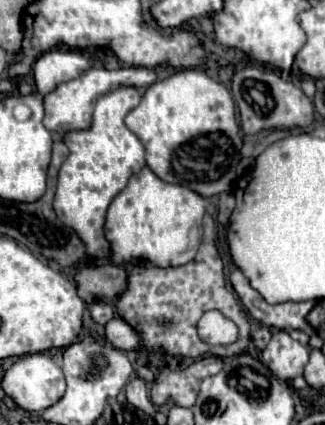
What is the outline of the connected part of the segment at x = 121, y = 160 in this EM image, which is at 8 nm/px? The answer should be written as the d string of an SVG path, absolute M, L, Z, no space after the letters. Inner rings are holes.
M120 87L100 97L94 105L94 119L90 129L72 131L64 135L64 143L70 149L68 159L58 173L54 211L60 221L80 233L80 239L88 245L88 255L94 263L110 261L110 245L104 237L104 215L110 201L124 189L132 173L138 173L144 163L144 147L140 139L124 125L124 117L138 107L142 95L136 87Z

